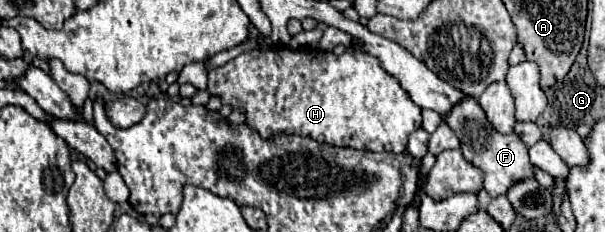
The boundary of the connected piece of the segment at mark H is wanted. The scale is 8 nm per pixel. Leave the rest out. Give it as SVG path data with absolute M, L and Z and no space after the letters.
M287 47L247 51L233 61L211 69L207 91L211 95L219 95L223 103L243 107L247 113L247 125L257 129L261 137L269 137L273 133L295 133L337 147L403 153L407 149L409 133L421 127L421 107L411 101L397 77L387 73L375 57L355 49L347 49L341 55L325 53L321 49L293 51Z

